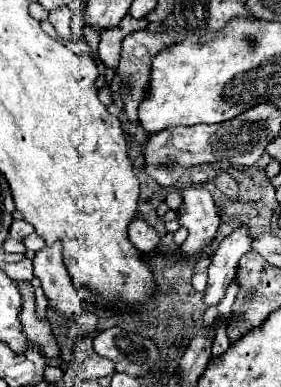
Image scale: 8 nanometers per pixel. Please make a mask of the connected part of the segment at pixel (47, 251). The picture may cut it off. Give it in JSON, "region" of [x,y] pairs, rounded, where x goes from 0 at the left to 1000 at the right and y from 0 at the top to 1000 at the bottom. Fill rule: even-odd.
{"region":[[[221,623],[164,633],[121,664],[121,711],[149,726],[171,783],[256,835],[292,809],[292,773],[221,669]]]}

